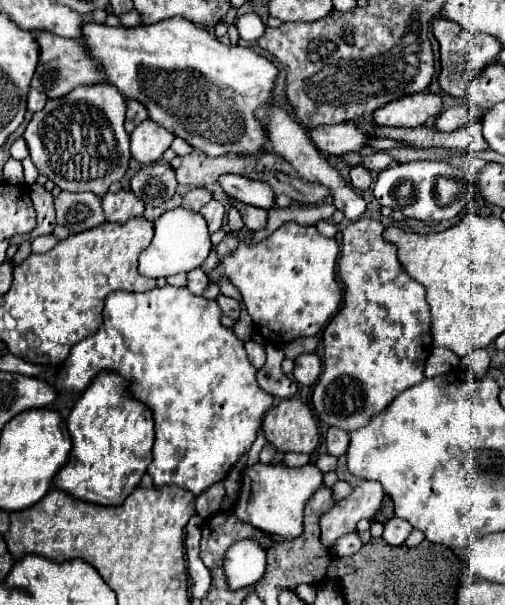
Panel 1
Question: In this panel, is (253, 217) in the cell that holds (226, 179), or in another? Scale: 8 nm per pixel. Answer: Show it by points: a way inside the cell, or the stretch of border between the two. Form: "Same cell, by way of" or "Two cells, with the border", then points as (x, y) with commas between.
Two cells, with the border (228, 198), (238, 200), (239, 202), (244, 202), (245, 204), (251, 206), (256, 206), (257, 208), (264, 208), (268, 211)

